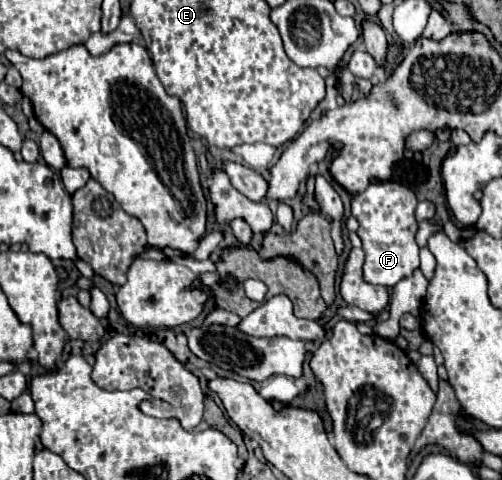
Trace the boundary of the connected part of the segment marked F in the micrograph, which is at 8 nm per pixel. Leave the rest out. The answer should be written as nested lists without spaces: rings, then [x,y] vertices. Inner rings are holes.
[[[373,182],[367,190],[355,194],[351,214],[359,220],[359,238],[365,252],[363,280],[393,288],[401,278],[409,276],[419,266],[419,248],[415,244],[415,192],[397,182]]]

